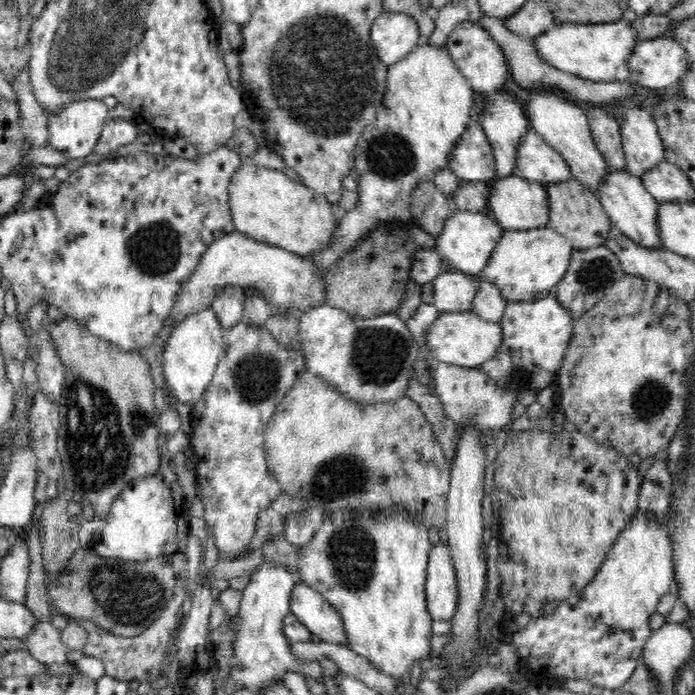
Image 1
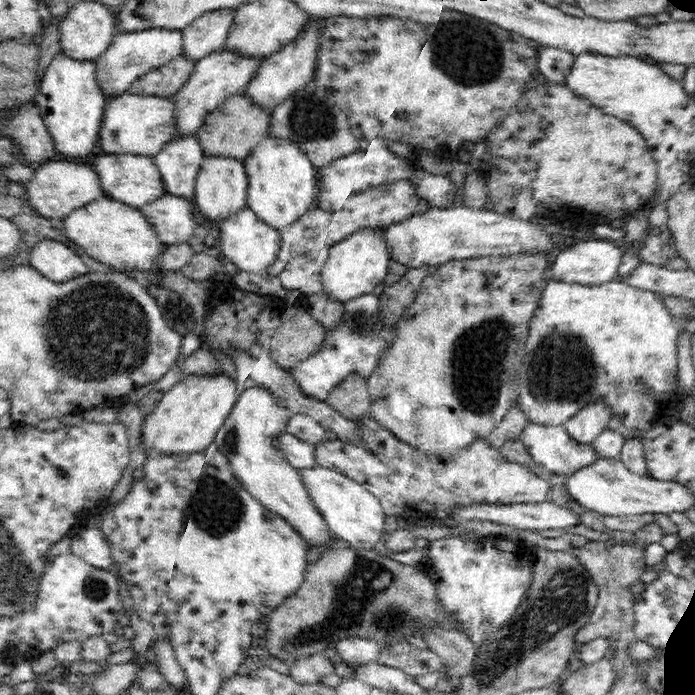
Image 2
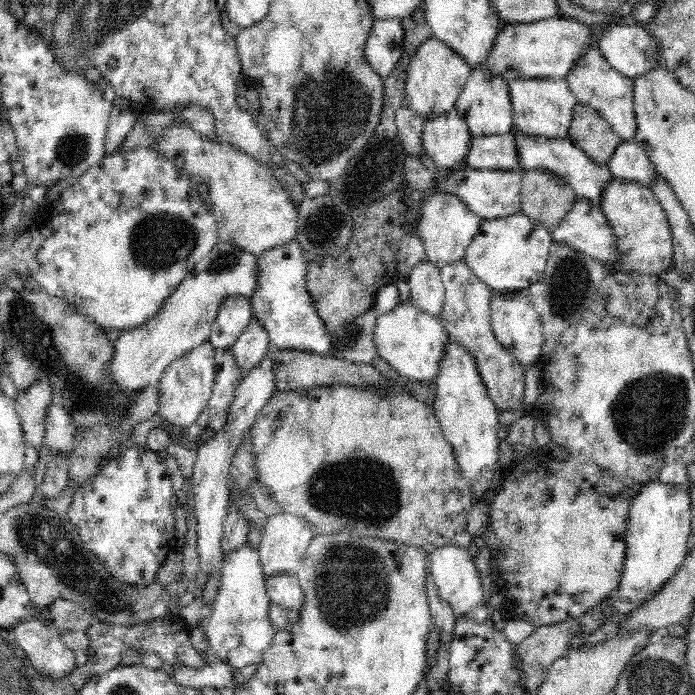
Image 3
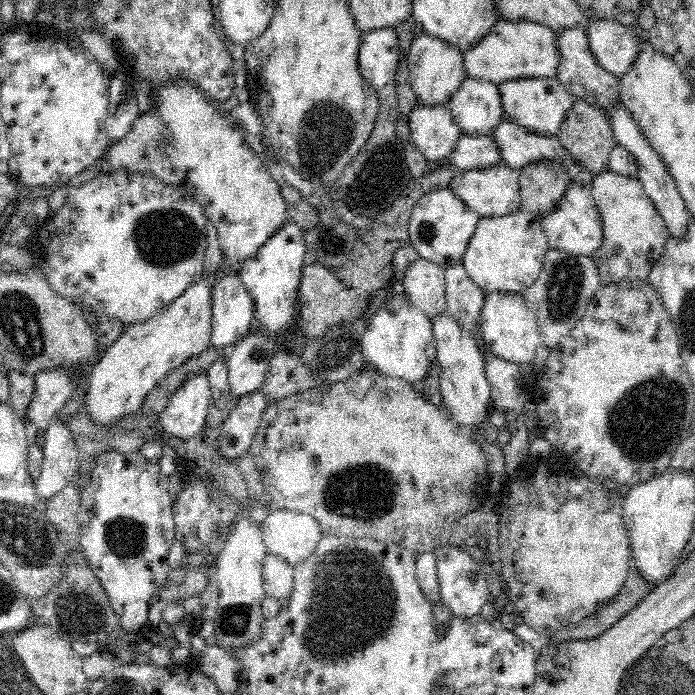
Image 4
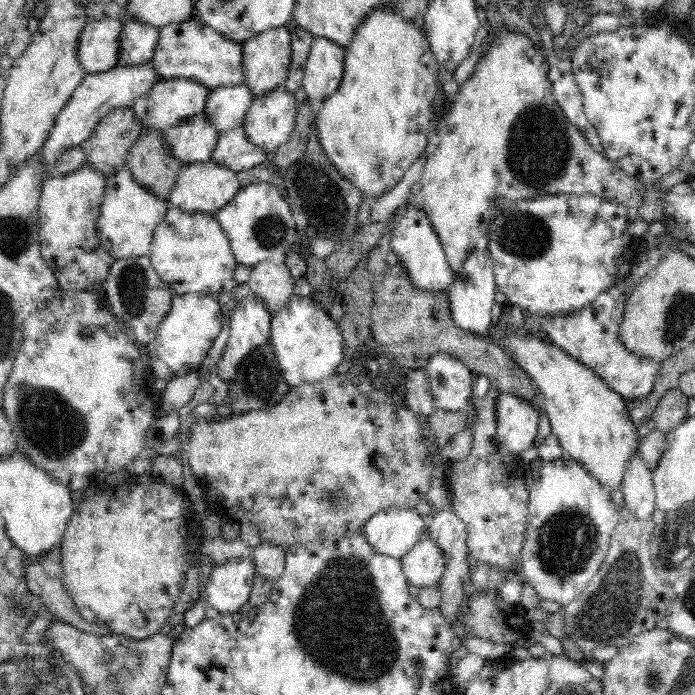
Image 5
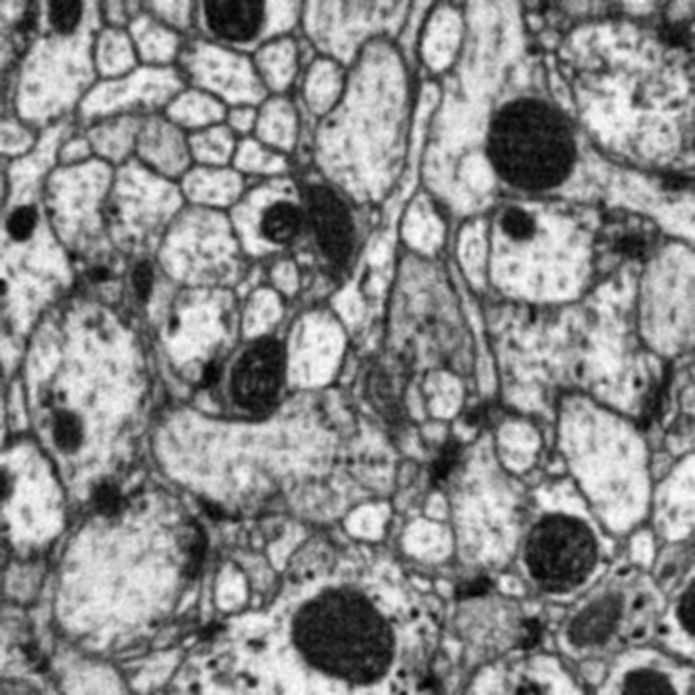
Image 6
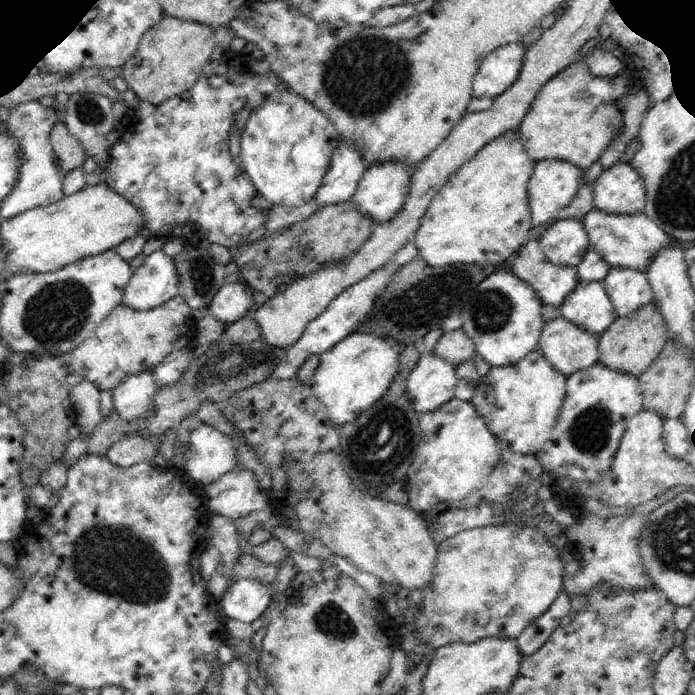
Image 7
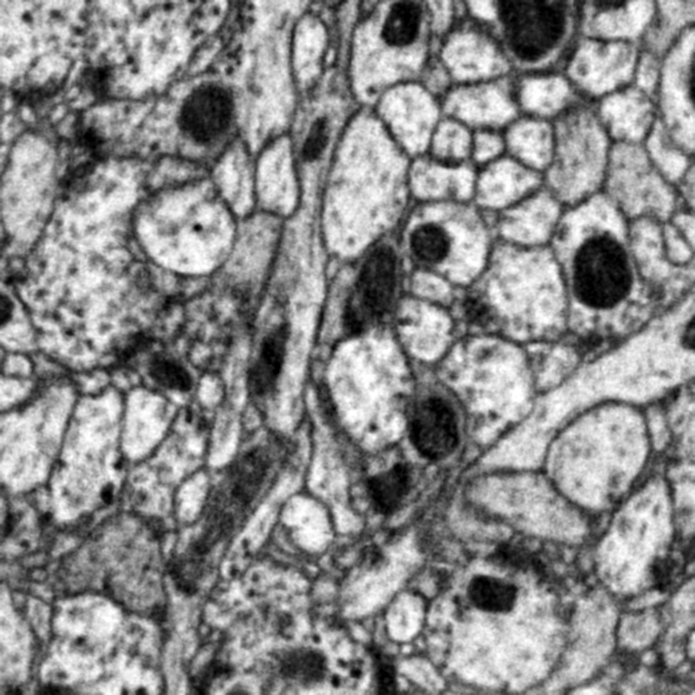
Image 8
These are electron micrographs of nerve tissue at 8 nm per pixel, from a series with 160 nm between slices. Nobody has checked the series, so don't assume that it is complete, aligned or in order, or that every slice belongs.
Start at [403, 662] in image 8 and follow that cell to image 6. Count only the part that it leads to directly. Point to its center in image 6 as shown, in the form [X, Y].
[150, 672]

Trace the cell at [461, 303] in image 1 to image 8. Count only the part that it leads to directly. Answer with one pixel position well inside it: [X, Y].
[427, 285]

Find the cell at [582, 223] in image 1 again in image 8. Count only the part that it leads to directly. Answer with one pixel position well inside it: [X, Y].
[581, 157]

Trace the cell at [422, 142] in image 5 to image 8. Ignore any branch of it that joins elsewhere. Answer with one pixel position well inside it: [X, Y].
[366, 192]

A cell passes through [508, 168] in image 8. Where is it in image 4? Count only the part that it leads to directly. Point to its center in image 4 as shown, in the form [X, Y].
[519, 147]

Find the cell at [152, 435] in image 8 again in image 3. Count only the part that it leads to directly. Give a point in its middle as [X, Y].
[186, 385]

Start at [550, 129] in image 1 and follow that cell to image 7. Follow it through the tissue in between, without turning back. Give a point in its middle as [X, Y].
[629, 291]

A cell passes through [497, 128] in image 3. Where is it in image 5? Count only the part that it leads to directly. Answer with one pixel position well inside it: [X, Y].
[226, 107]

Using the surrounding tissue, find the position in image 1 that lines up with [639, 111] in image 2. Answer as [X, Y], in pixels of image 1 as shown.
[618, 583]

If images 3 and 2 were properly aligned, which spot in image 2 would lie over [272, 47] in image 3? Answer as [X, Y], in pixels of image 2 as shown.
[42, 387]

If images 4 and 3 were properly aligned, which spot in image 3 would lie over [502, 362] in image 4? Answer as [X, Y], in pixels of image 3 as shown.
[502, 362]

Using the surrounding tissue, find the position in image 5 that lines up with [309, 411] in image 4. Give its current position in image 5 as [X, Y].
[385, 411]

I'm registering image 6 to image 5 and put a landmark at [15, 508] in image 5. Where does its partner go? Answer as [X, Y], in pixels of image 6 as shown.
[17, 523]

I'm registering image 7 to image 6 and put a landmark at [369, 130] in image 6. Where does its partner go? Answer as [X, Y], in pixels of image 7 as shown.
[492, 184]

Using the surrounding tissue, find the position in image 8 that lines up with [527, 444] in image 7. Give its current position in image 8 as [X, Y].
[551, 327]

